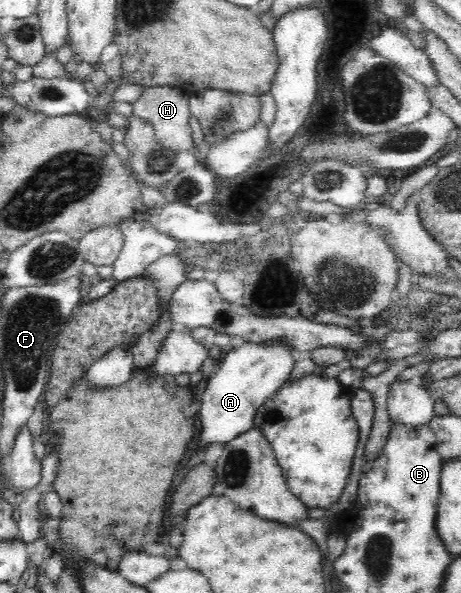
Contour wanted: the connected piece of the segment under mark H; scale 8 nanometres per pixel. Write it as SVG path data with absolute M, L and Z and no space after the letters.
M155 86L144 88L138 100L133 103L133 116L144 120L154 128L155 139L163 145L165 150L176 153L192 151L194 141L190 130L189 97L182 93L180 88L171 86Z

